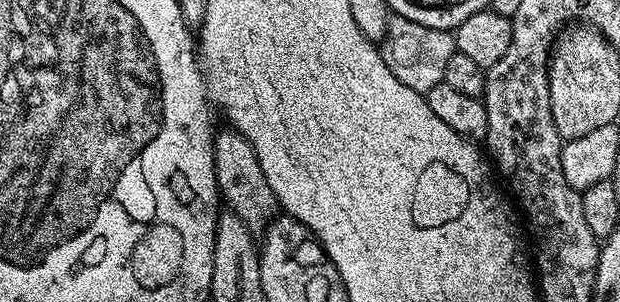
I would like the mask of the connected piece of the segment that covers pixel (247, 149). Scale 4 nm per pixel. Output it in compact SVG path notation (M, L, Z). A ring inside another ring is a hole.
M232 128L218 129L213 135L213 167L215 168L215 176L217 177L217 189L220 197L223 199L230 211L239 216L239 220L243 220L243 224L248 228L250 234L254 236L264 235L265 230L269 227L269 223L278 217L277 198L279 202L279 194L273 191L274 183L271 181L270 175L263 168L263 164L259 164L259 156L255 156L255 148L251 148L251 144Z

